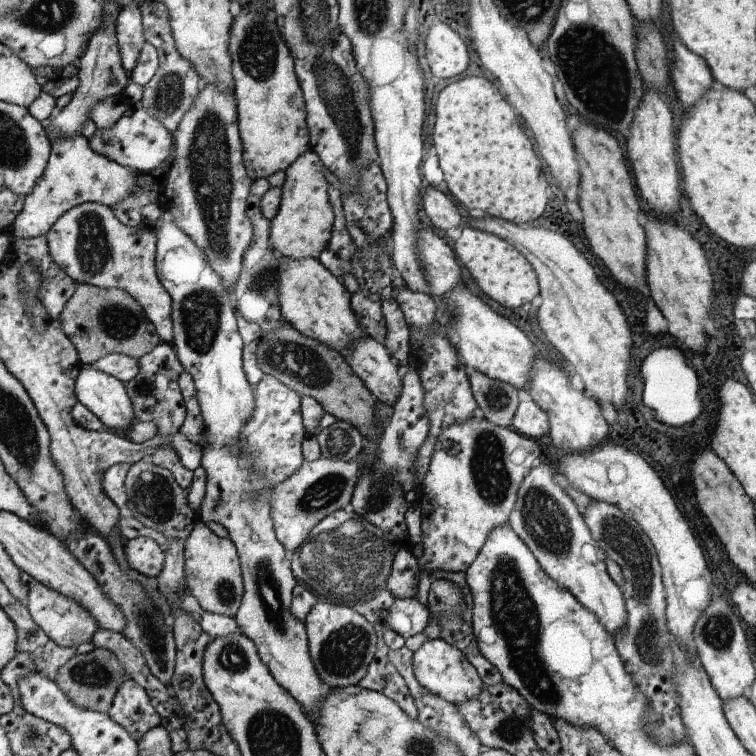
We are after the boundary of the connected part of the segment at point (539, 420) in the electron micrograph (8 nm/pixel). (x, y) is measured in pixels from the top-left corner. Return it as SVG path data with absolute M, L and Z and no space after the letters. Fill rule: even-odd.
M533 400L518 403L512 426L524 436L536 438L548 434L551 428L547 414Z

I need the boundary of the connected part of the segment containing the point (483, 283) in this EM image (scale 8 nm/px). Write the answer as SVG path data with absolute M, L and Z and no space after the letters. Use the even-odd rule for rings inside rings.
M464 225L461 236L454 242L454 248L456 256L459 256L460 262L468 268L482 292L498 304L518 308L539 294L539 277L536 276L531 261L503 237Z

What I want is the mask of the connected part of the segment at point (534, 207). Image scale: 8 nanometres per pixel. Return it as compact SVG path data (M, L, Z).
M487 74L466 76L452 80L438 94L437 119L433 129L434 148L439 158L440 168L445 174L445 181L452 196L468 208L481 208L488 216L510 222L524 222L542 216L548 204L548 180L542 174L542 160L536 156L530 138L524 134L518 116L512 106L502 98L499 88Z

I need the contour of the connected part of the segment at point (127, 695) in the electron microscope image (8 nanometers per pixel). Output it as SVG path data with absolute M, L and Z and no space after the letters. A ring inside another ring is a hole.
M128 678L119 688L115 702L108 712L118 724L121 724L137 741L152 728L162 724L162 717L151 704L147 692L132 678Z

